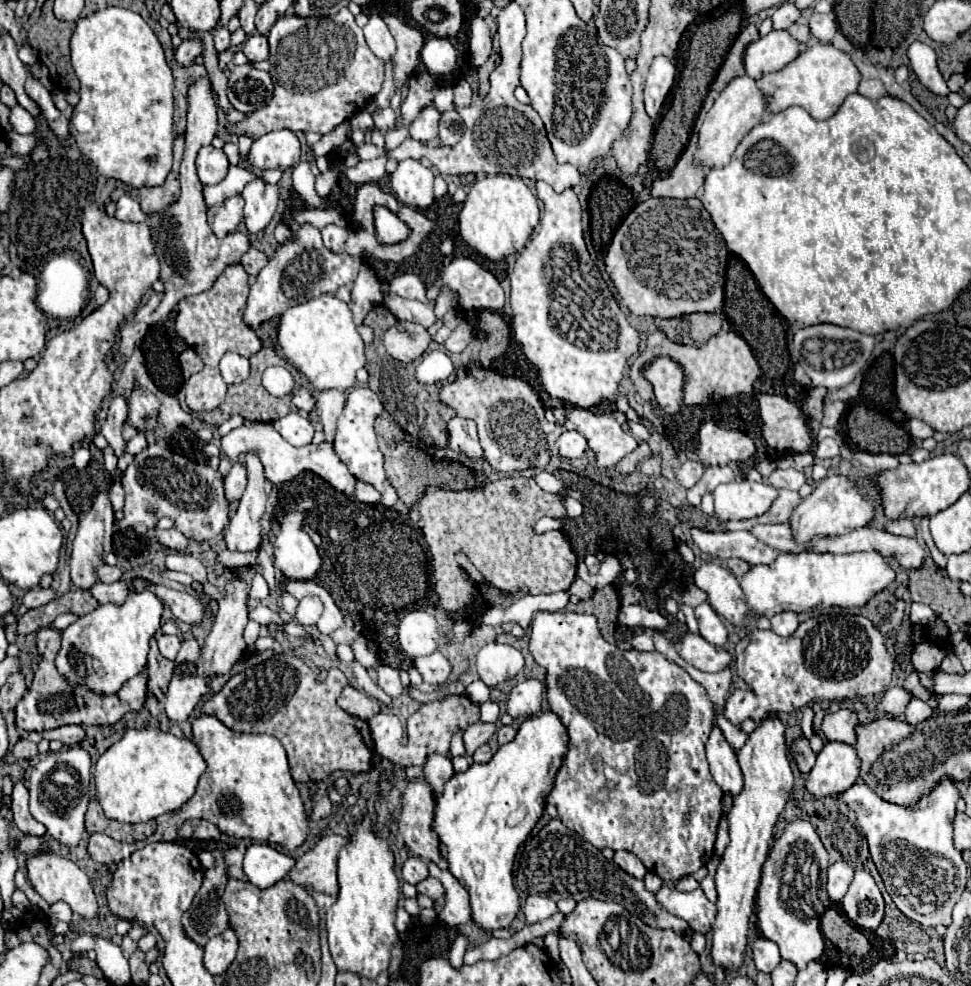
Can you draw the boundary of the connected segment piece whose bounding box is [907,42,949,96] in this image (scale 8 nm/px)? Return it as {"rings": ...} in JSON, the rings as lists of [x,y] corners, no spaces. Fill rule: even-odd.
{"rings":[[[913,42],[909,46],[909,60],[911,60],[911,66],[917,74],[917,78],[935,94],[939,96],[947,96],[949,94],[949,88],[943,80],[943,76],[939,74],[937,70],[937,58],[935,58],[935,52],[923,44],[923,42]]]}

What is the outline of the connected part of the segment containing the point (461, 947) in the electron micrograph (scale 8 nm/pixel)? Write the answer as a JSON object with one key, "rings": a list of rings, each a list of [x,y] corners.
{"rings":[[[458,935],[448,954],[449,962],[455,969],[459,969],[462,966],[467,946],[467,938],[463,935]]]}

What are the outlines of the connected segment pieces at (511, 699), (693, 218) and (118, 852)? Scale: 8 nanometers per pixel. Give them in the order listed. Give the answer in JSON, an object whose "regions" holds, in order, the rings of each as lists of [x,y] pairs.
{"regions":[[[[523,680],[509,692],[505,700],[505,712],[511,718],[527,718],[531,714],[537,714],[541,708],[541,694],[543,684],[539,680]]],[[[649,198],[637,204],[605,256],[605,268],[623,306],[637,316],[677,318],[695,312],[721,312],[729,252],[699,198]]],[[[91,834],[89,838],[89,856],[99,862],[99,864],[111,864],[111,862],[121,862],[121,860],[128,858],[131,854],[127,854],[127,857],[124,857],[124,847],[127,848],[127,845],[130,845],[125,842],[113,840],[109,838],[107,834]]]]}

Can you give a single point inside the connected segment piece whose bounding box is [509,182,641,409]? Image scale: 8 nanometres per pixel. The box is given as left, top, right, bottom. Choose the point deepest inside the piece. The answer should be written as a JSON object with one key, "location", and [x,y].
{"location":[569,325]}

